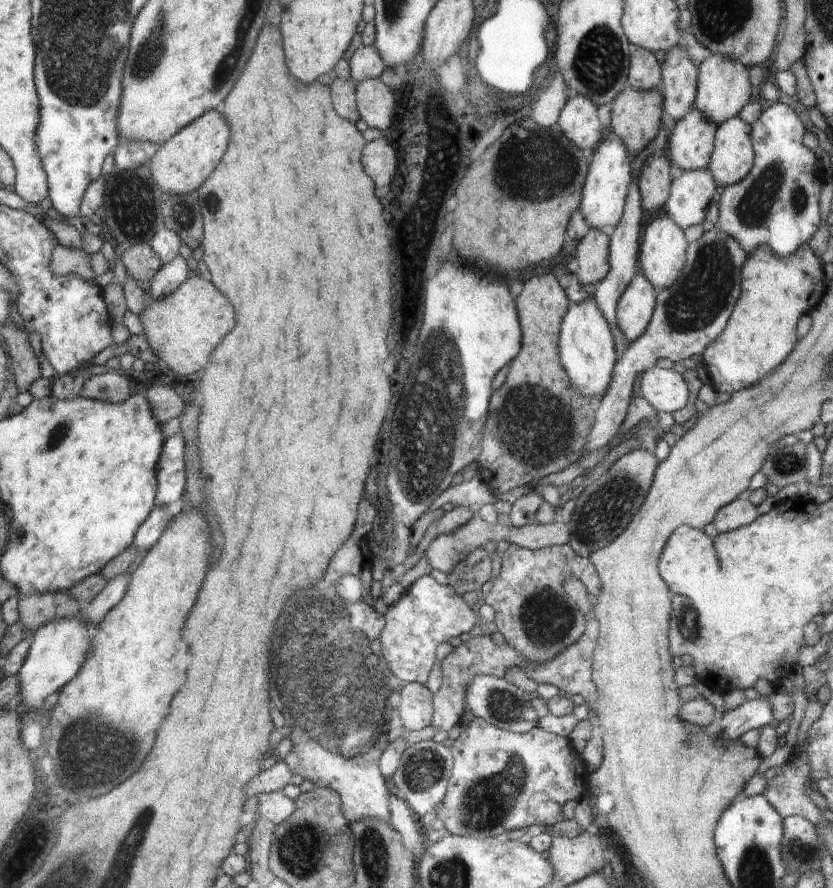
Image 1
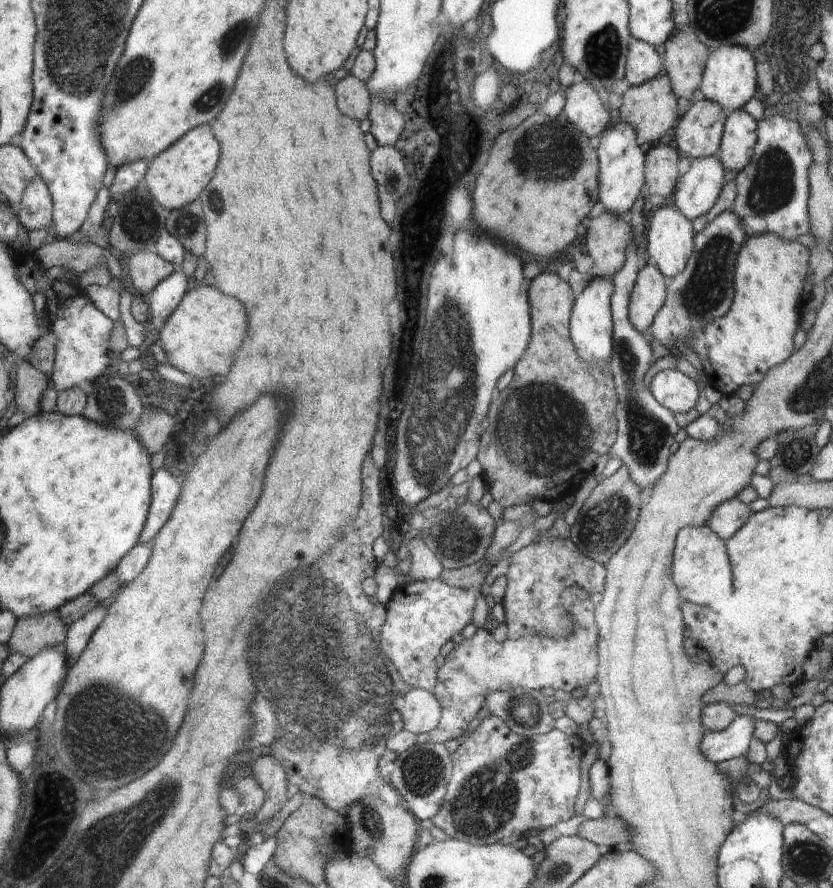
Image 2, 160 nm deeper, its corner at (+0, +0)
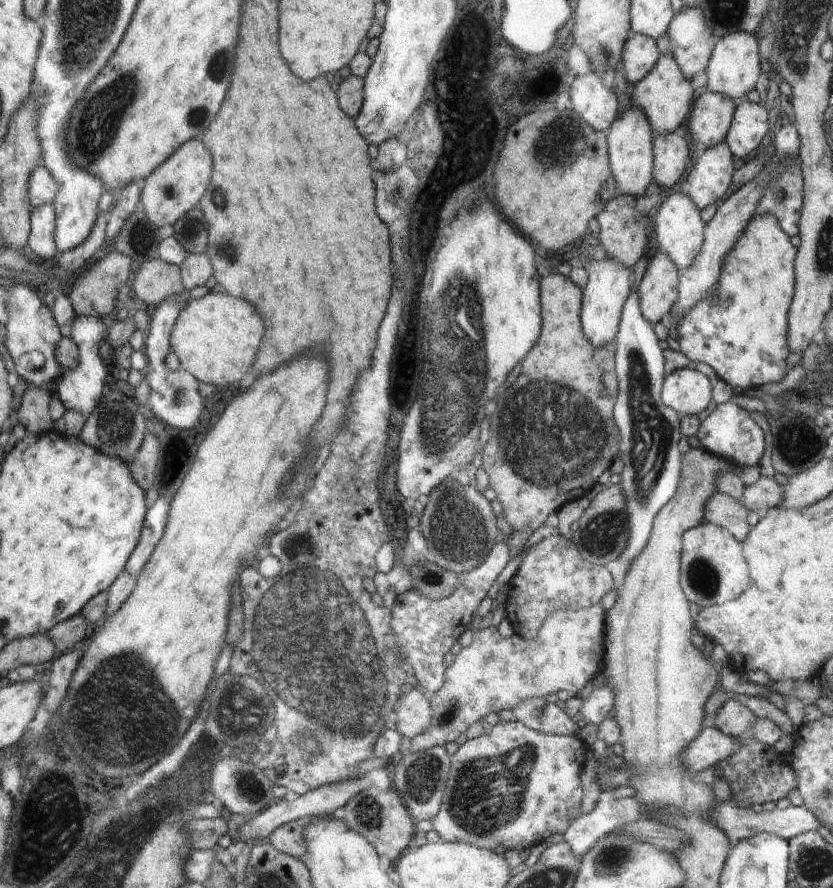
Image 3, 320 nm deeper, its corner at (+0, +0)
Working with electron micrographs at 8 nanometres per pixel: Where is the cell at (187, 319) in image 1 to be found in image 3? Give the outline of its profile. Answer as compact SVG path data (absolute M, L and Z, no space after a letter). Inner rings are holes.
M209 292L203 298L191 299L184 309L179 310L175 328L171 332L171 351L177 356L181 368L196 375L200 382L228 386L240 382L242 376L250 370L262 336L264 336L264 322L250 302L234 298L230 294Z

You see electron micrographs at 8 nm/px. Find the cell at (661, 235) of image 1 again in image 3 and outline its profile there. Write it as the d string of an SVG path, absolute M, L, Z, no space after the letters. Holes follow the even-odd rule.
M676 192L661 202L656 214L656 240L658 252L668 255L679 268L679 272L690 268L702 248L705 237L705 222L701 217L701 208L687 195Z

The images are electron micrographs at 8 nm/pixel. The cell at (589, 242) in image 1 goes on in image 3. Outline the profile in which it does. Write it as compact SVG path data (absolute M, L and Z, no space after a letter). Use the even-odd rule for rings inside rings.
M621 194L611 201L598 217L600 242L606 255L632 269L642 258L646 244L650 244L646 217L634 208L633 196Z

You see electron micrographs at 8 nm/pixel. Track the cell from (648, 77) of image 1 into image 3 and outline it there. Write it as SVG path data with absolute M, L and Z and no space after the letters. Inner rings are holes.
M634 33L628 38L623 49L621 70L627 82L637 83L643 80L655 65L658 64L658 48L652 38Z

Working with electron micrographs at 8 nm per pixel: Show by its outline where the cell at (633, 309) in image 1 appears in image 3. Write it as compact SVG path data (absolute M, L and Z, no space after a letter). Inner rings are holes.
M657 252L650 259L650 264L646 269L642 284L640 284L639 305L642 307L642 313L647 317L647 321L652 325L657 322L666 321L671 308L675 305L679 296L679 268L668 258L667 254Z

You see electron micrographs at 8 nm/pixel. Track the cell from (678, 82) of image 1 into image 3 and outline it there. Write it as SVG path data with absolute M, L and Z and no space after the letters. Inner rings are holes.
M696 4L684 6L676 13L668 29L670 52L688 78L705 70L717 43L712 29Z

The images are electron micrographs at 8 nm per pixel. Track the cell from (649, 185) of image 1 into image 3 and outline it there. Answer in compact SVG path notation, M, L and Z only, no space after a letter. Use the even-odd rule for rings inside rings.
M682 133L659 134L655 140L655 179L660 188L678 182L688 160L690 150Z

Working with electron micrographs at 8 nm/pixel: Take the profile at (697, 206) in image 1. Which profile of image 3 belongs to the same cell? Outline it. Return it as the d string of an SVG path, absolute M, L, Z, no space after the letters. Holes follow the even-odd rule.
M727 142L704 149L688 176L687 195L701 210L727 196L736 166Z

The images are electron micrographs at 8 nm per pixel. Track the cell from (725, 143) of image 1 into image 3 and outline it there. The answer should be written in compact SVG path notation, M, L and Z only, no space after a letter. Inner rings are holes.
M743 98L737 101L733 119L725 138L736 158L750 156L768 132L766 109L759 103Z

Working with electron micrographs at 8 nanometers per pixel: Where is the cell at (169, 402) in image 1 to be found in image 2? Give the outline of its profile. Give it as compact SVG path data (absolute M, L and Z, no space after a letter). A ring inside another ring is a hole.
M154 407L154 410L144 409L141 414L138 426L135 428L135 434L140 438L147 454L150 458L166 448L166 442L172 445L172 428L174 420L166 414L160 412L161 409Z

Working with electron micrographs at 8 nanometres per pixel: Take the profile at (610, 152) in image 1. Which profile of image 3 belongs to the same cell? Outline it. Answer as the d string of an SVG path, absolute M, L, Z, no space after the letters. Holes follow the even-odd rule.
M635 105L625 109L624 114L612 124L607 133L607 146L612 148L610 152L611 171L615 177L615 183L620 187L622 194L640 196L646 192L646 188L652 184L652 129L646 115Z

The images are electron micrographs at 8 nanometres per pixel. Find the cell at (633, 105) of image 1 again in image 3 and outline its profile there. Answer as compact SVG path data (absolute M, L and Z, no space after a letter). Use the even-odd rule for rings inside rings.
M672 52L662 54L655 68L643 78L642 81L635 83L634 93L632 94L633 105L638 107L647 117L651 129L659 134L668 134L676 131L676 128L689 120L690 104L694 88L690 86L690 80L683 73L683 69L676 62Z

